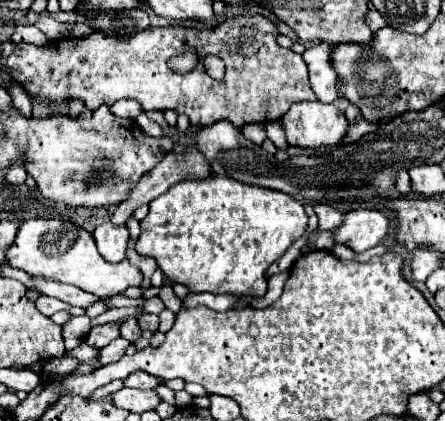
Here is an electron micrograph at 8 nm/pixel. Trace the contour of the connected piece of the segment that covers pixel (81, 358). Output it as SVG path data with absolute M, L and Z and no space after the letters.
M80 343L80 347L64 353L64 357L74 357L74 359L78 359L78 363L88 363L88 361L92 361L96 355L98 355L98 351L96 351L96 349L88 349L86 343Z

